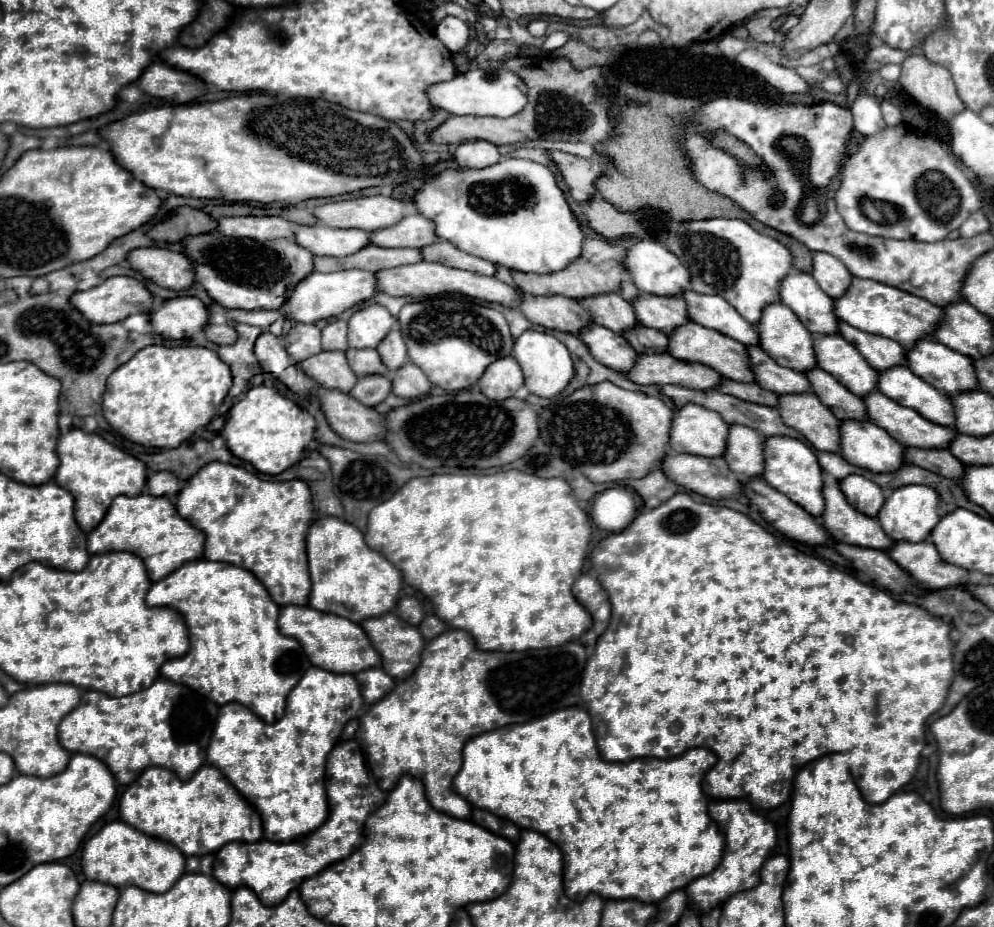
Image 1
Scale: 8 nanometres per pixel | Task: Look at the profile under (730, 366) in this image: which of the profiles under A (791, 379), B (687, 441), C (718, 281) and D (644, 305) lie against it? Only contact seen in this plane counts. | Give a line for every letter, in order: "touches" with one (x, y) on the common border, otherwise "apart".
A: touches (748, 363)
B: apart
C: apart
D: touches (677, 325)

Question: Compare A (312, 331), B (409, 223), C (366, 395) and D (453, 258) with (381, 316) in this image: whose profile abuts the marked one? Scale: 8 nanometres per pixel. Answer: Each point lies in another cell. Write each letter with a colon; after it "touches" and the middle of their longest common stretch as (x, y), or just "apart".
A: apart
B: apart
C: apart
D: apart

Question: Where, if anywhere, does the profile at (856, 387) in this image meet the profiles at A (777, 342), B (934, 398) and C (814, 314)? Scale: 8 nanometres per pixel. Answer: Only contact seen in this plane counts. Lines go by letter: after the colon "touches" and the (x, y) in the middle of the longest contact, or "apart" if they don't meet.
A: touches (813, 351)
B: touches (876, 379)
C: touches (826, 333)

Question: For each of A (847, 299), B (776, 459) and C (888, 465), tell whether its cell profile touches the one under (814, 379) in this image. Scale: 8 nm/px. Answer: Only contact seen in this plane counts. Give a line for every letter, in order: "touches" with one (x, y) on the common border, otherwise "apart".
A: apart
B: apart
C: touches (853, 419)

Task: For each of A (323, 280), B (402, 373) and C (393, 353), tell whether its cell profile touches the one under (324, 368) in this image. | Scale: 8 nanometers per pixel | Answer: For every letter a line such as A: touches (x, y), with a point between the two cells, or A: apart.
A: apart
B: apart
C: apart

